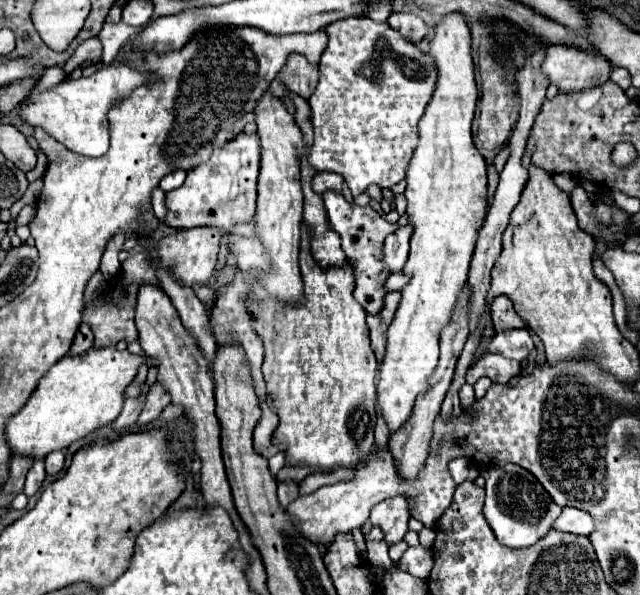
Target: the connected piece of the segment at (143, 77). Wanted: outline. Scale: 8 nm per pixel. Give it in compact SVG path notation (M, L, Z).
M112 62L92 72L90 76L80 76L78 80L64 80L50 92L32 94L24 100L22 118L32 126L42 126L52 138L84 156L102 156L110 148L110 122L108 112L128 98L136 88L158 80L154 72L138 72L128 64Z

